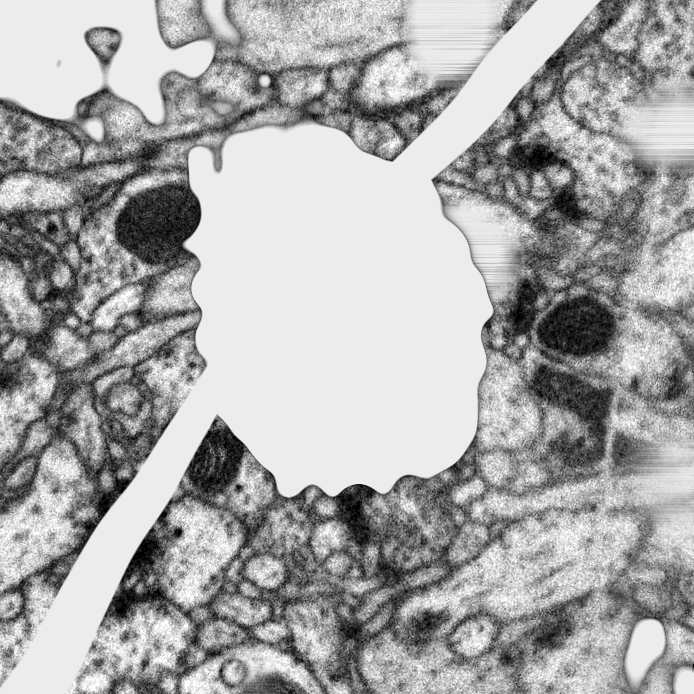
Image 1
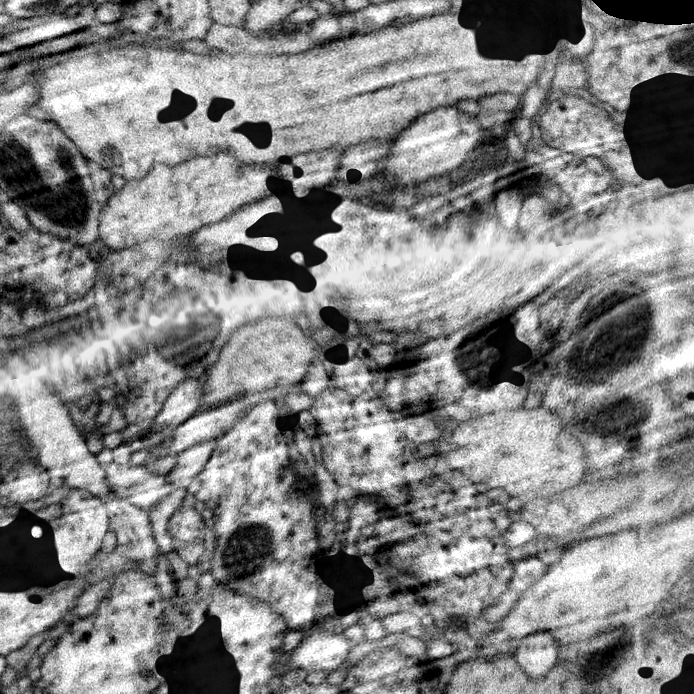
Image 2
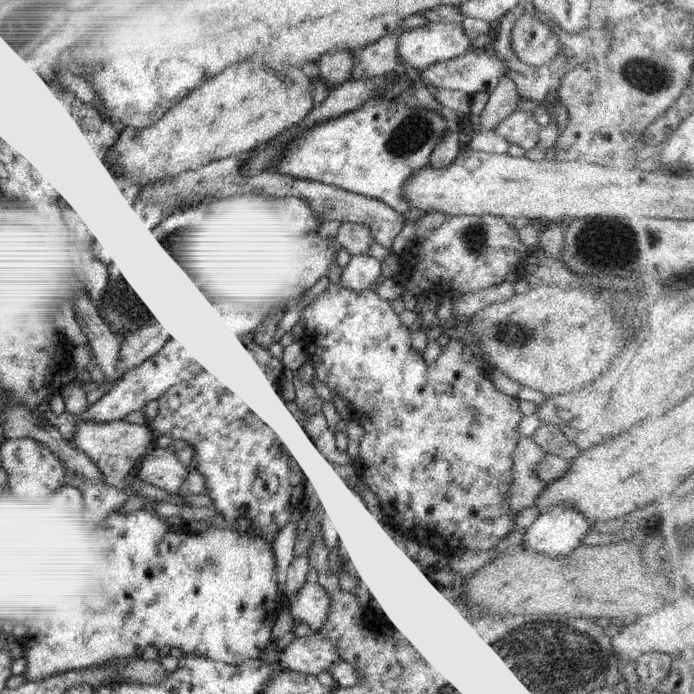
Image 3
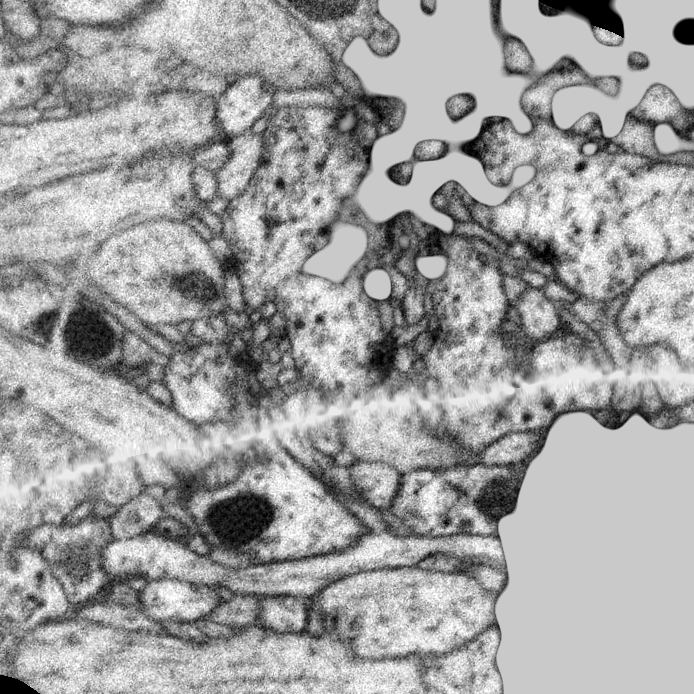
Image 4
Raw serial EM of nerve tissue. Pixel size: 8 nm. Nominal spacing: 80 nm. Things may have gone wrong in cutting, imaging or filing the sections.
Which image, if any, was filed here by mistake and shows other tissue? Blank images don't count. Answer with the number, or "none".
none

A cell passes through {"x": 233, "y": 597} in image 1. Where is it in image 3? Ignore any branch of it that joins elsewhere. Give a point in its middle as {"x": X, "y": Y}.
{"x": 310, "y": 656}

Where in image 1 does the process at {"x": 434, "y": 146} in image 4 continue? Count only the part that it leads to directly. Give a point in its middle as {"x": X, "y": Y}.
{"x": 268, "y": 573}

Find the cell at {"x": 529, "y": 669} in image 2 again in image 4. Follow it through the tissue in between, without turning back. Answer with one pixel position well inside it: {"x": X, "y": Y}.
{"x": 237, "y": 107}

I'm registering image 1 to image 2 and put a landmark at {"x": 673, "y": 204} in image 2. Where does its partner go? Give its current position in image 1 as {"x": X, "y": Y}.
{"x": 681, "y": 203}

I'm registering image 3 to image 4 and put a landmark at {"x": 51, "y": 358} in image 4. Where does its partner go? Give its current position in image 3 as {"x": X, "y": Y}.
{"x": 632, "y": 210}

